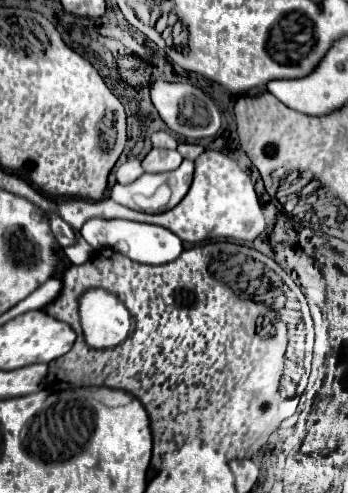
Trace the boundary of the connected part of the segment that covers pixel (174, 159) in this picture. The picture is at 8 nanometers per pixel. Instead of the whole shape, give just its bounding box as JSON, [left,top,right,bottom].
[143,148,181,174]

